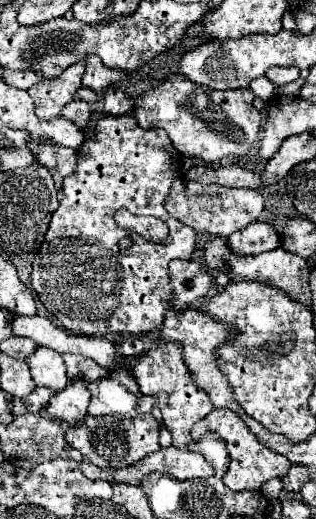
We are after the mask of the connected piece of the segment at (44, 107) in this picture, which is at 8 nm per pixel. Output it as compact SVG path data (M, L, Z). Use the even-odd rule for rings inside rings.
M80 59L78 63L70 65L70 69L62 71L56 79L42 79L40 83L32 85L28 89L30 97L34 99L36 115L40 119L54 119L62 105L74 99L76 91L82 85L82 75L86 69L86 59Z

